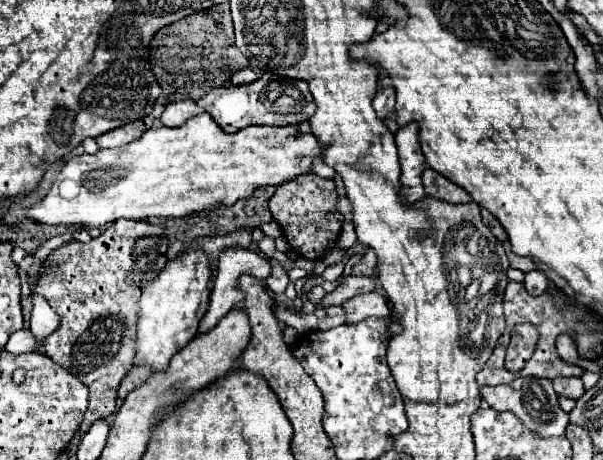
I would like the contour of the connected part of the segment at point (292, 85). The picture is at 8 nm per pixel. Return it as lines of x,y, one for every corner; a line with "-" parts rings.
264,73
258,81
250,85
230,85
230,87
220,87
212,89
206,97
198,99
198,105
212,115
212,119
226,131
226,133
236,133
248,125
300,125
302,121
308,121
314,111
314,99
312,93
308,91
306,81
298,79
284,79
276,73

